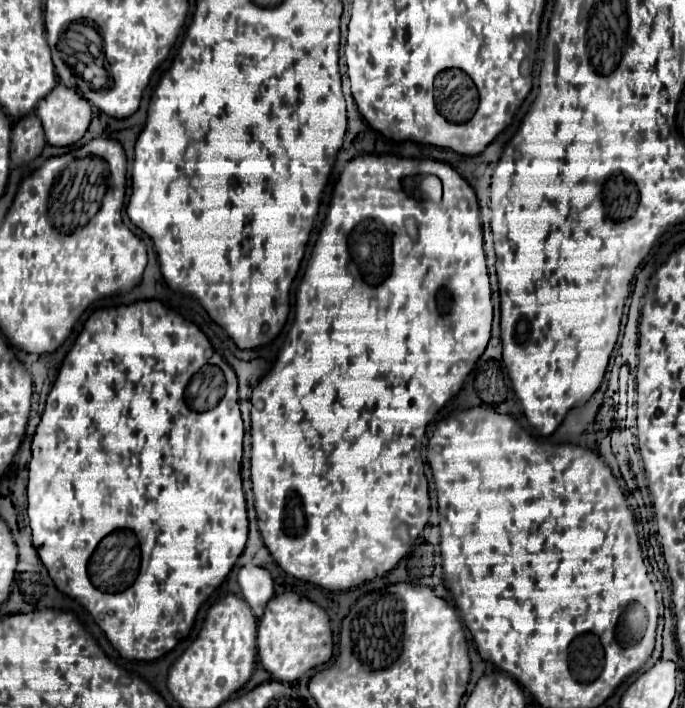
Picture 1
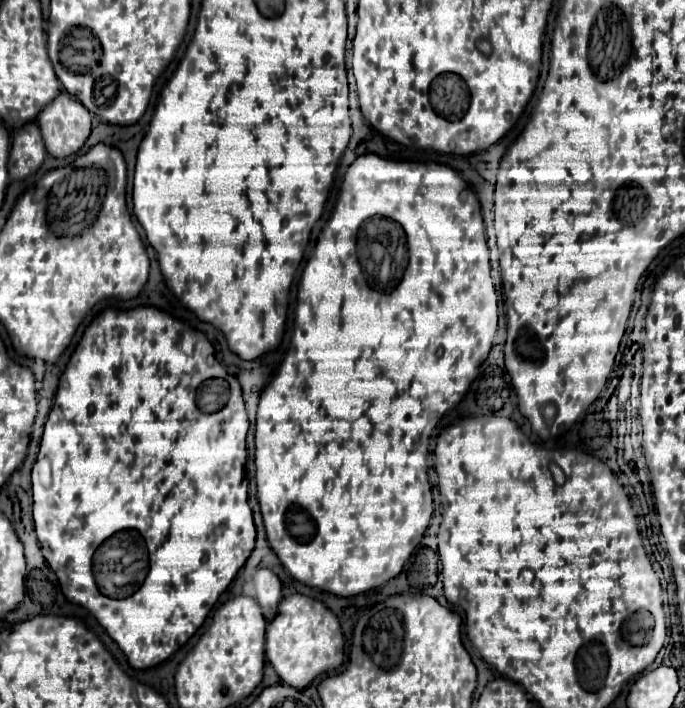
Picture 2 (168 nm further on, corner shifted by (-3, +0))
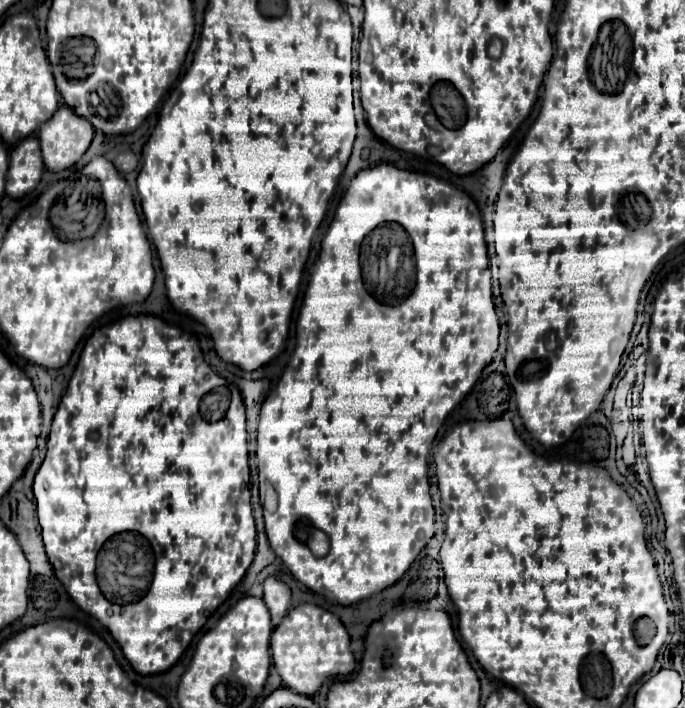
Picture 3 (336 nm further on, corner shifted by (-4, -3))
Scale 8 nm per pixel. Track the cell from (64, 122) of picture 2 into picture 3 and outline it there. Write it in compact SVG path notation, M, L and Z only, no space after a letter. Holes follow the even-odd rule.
M62 104L50 120L40 126L38 138L44 164L52 172L60 172L76 164L88 150L94 136L92 124L76 116L72 108Z

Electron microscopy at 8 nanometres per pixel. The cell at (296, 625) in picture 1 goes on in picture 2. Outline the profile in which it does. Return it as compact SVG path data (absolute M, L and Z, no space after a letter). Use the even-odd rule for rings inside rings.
M289 595L279 603L279 613L267 627L265 655L283 683L305 689L315 677L341 667L345 661L345 639L339 619L317 599Z

